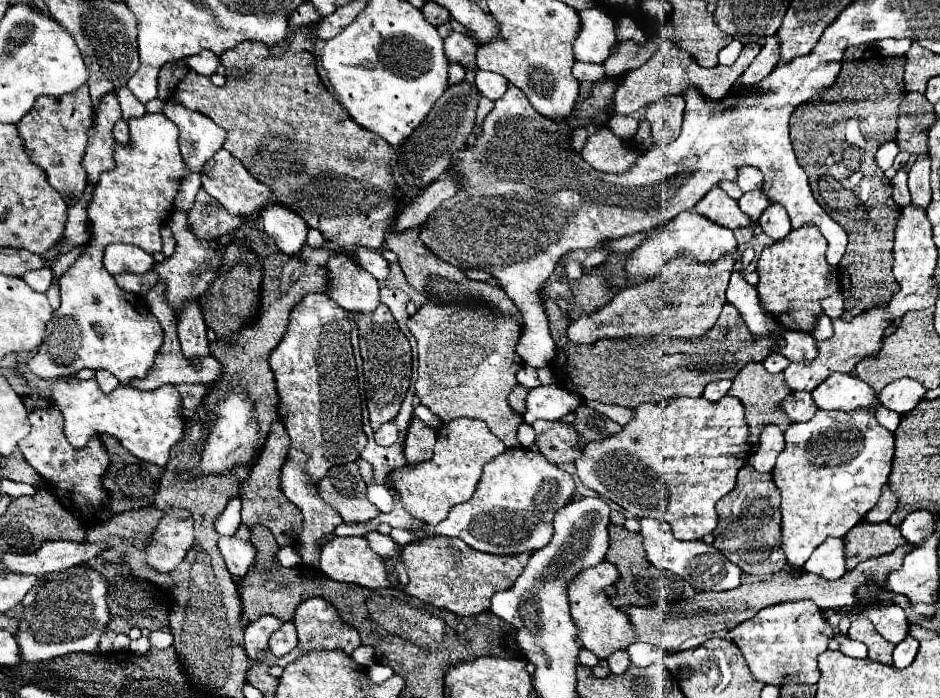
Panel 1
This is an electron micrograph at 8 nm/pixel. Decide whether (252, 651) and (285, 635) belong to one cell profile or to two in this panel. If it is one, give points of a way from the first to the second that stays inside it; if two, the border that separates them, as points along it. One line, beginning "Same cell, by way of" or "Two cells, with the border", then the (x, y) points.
Two cells, with the border (268, 649), (269, 639), (271, 638), (271, 635), (282, 625), (282, 622)

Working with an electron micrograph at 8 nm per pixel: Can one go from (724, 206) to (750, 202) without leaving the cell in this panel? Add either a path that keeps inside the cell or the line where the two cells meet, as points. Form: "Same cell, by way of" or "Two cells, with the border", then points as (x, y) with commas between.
Two cells, with the border (738, 200), (740, 210), (743, 211), (743, 213), (749, 215), (749, 217), (753, 220), (754, 224)

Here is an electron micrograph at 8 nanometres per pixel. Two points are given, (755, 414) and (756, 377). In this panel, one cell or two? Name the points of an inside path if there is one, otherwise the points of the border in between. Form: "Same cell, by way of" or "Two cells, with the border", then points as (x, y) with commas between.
Same cell, by way of (757, 408)

